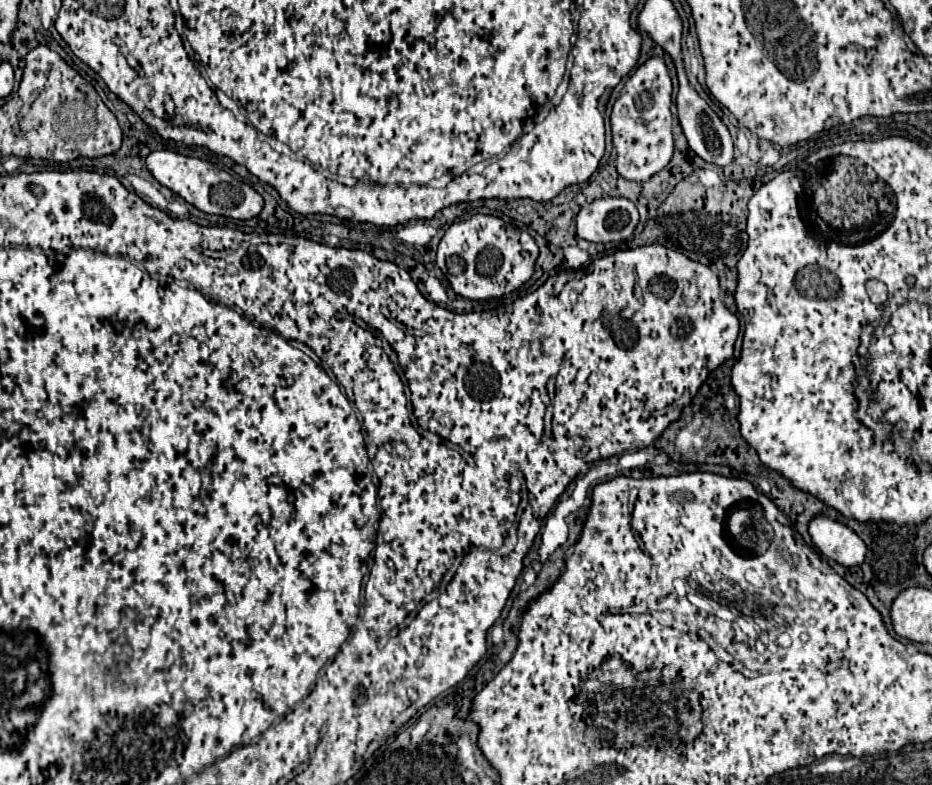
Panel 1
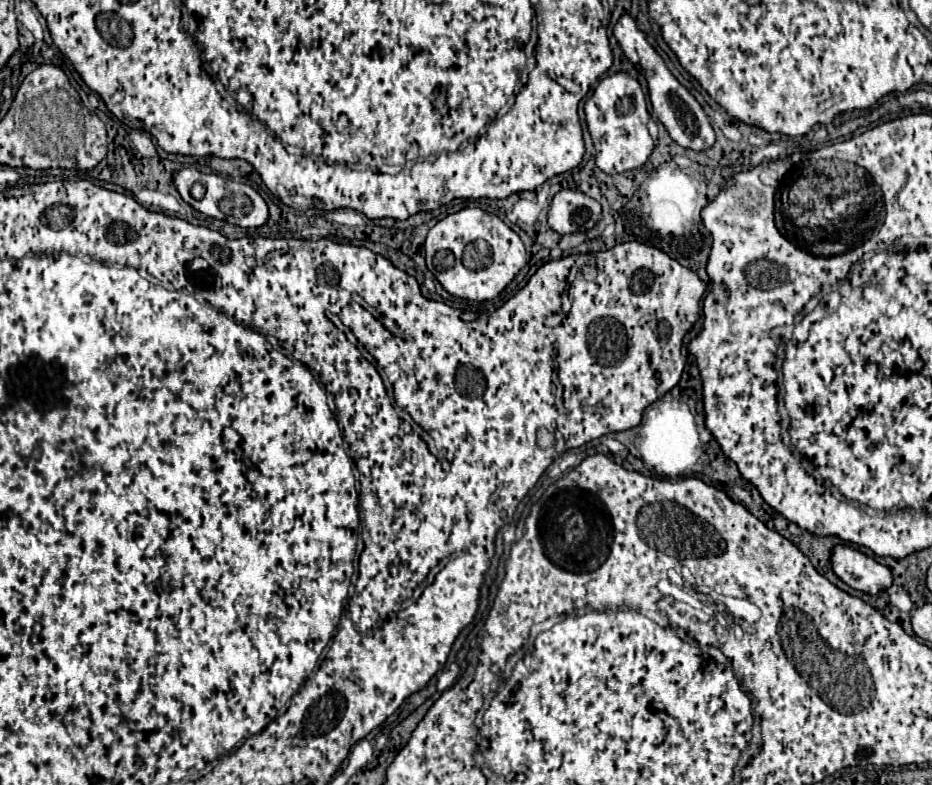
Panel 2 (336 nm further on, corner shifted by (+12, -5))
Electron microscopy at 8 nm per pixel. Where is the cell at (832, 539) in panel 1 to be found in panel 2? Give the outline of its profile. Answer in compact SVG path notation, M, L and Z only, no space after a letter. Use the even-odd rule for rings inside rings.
M836 544L832 548L830 562L834 574L854 590L878 594L892 584L892 574L886 566L878 564L874 558L868 558L860 550L854 550L852 546Z

